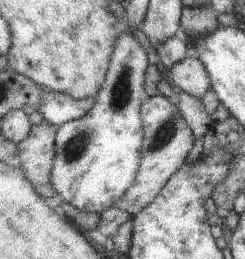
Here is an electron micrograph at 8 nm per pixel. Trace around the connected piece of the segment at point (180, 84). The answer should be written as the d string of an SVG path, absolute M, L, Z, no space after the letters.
M190 54L182 63L174 65L169 72L173 78L171 84L175 89L185 91L196 99L200 100L202 95L212 88L209 71L194 55Z

